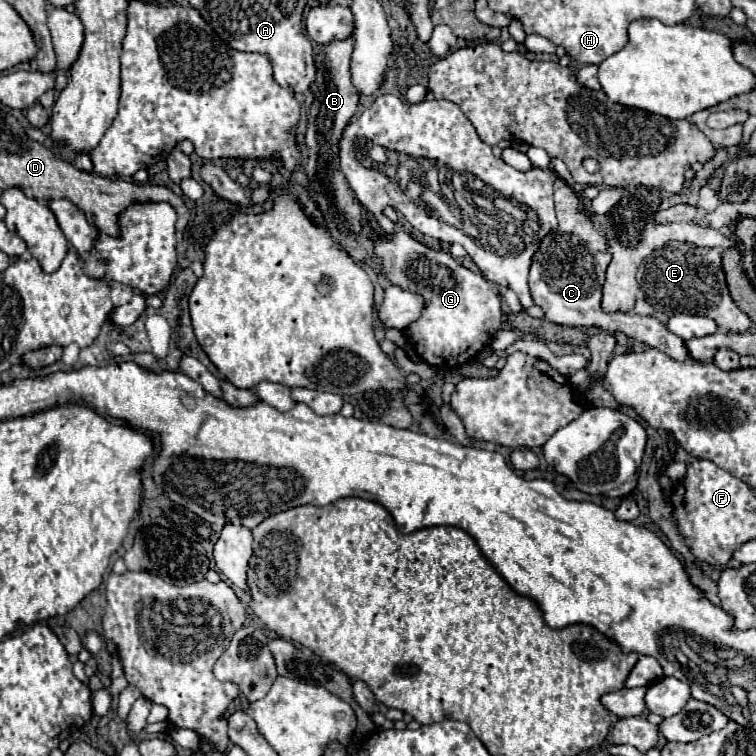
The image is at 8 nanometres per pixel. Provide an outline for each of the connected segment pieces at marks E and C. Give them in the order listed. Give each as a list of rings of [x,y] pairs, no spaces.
[[[668,243],[642,261],[636,279],[646,295],[646,301],[656,311],[664,311],[666,307],[670,313],[704,315],[714,319],[718,329],[728,333],[744,333],[752,325],[748,315],[738,309],[728,293],[720,251],[716,249],[696,247],[690,243]]]
[[[560,177],[554,183],[554,201],[558,229],[544,237],[530,267],[530,293],[534,303],[544,311],[544,319],[558,325],[600,327],[608,333],[622,331],[628,337],[666,353],[674,361],[688,361],[690,353],[686,349],[686,343],[678,335],[672,335],[668,327],[656,317],[642,317],[631,312],[607,314],[602,311],[602,283],[606,267],[612,259],[606,245],[606,237],[598,235],[588,215],[580,211],[576,193]]]

